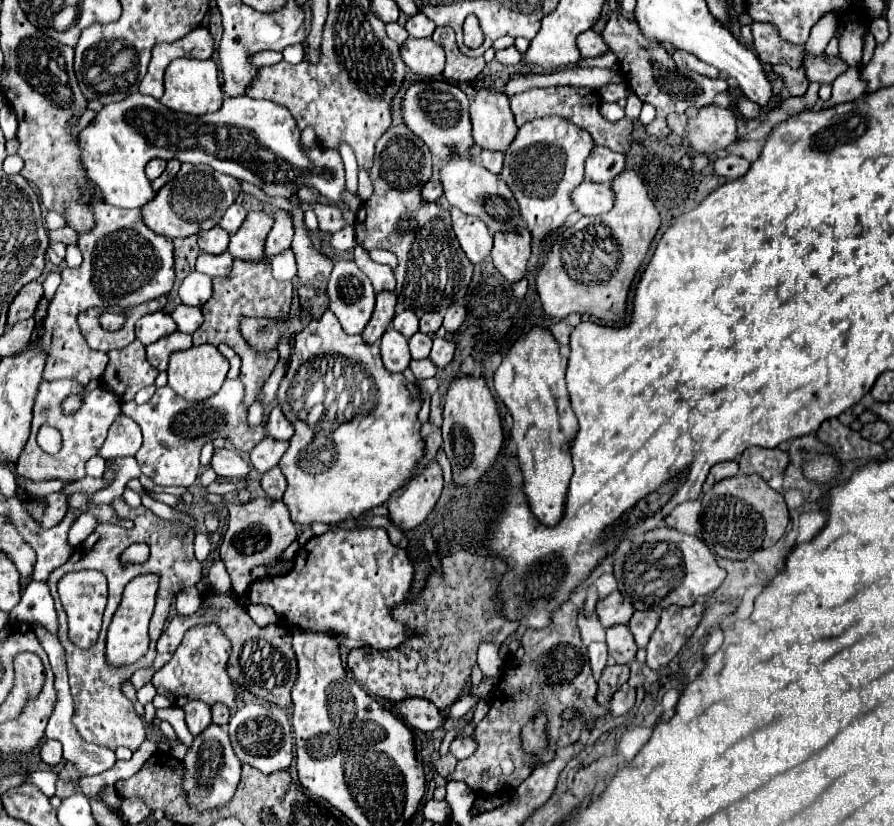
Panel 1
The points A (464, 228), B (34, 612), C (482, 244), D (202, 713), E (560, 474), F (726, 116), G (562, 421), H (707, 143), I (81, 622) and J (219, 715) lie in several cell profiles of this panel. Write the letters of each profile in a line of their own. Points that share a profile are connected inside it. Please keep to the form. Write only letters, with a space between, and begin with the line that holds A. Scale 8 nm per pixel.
A C
B
D
E G
F H
I
J

